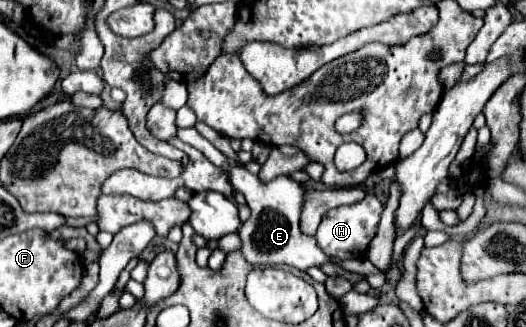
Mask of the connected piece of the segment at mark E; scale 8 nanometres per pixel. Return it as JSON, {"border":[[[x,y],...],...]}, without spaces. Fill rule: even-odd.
{"border":[[[195,128],[179,130],[179,134],[181,134],[183,142],[187,142],[187,144],[195,146],[197,150],[201,150],[215,166],[221,166],[225,170],[227,178],[229,178],[229,184],[245,196],[245,202],[251,208],[251,216],[241,224],[237,234],[241,238],[239,252],[249,264],[253,264],[253,266],[291,266],[291,268],[297,268],[301,272],[307,272],[311,266],[336,263],[349,272],[364,276],[383,272],[368,259],[351,258],[349,260],[339,260],[339,258],[328,257],[321,252],[321,248],[317,246],[317,240],[313,236],[307,236],[307,234],[301,232],[299,218],[301,218],[301,210],[303,210],[303,204],[305,204],[305,188],[303,188],[301,182],[295,182],[287,174],[277,176],[277,178],[273,178],[269,182],[263,182],[259,176],[251,174],[245,168],[229,166],[227,158],[209,140],[205,140]]]}

